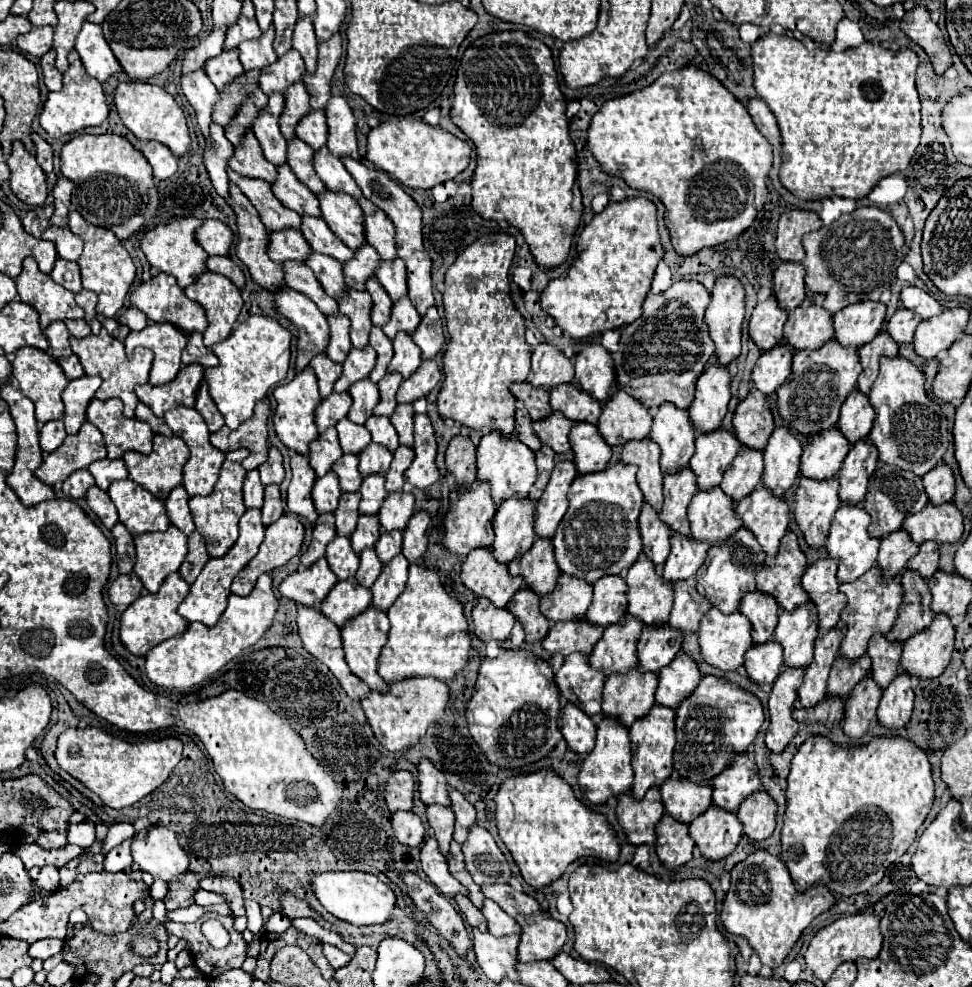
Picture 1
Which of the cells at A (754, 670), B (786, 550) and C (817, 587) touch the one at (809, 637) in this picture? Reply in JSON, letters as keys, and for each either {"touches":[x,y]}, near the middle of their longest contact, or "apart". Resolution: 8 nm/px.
{"A":{"touches":[780,651]},"B":{"touches":[794,609]},"C":{"touches":[815,616]}}

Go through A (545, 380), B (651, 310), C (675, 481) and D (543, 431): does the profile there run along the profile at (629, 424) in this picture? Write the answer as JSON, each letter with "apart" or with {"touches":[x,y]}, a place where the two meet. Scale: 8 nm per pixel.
{"A":"apart","B":{"touches":[635,399]},"C":"apart","D":"apart"}

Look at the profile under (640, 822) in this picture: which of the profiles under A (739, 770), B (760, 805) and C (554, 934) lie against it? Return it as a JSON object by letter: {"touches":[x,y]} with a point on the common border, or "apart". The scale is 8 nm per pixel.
{"A":"apart","B":"apart","C":"apart"}

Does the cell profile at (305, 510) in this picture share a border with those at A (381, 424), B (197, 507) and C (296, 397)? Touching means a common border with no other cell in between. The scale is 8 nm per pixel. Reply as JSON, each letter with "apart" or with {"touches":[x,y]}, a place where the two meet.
{"A":"apart","B":"apart","C":{"touches":[298,452]}}

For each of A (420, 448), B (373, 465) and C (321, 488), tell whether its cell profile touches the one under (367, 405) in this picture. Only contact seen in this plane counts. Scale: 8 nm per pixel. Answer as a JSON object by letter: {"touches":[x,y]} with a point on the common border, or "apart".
{"A":"apart","B":"apart","C":"apart"}

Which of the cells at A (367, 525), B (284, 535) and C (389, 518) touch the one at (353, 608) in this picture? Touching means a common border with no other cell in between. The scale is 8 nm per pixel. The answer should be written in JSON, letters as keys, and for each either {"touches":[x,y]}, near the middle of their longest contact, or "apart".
{"A":"apart","B":"apart","C":"apart"}

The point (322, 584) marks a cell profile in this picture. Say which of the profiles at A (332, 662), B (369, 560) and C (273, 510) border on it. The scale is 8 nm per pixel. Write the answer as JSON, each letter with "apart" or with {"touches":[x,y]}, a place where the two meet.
{"A":{"touches":[308,607]},"B":"apart","C":"apart"}

